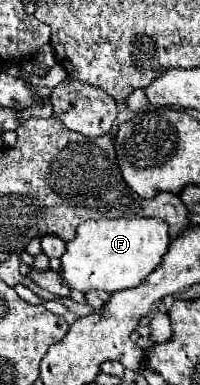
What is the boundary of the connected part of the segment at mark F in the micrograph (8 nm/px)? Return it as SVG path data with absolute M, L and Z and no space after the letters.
M116 218L116 220L86 220L78 226L76 238L66 244L62 260L62 278L70 288L80 292L136 288L166 256L170 246L168 224L158 218Z

